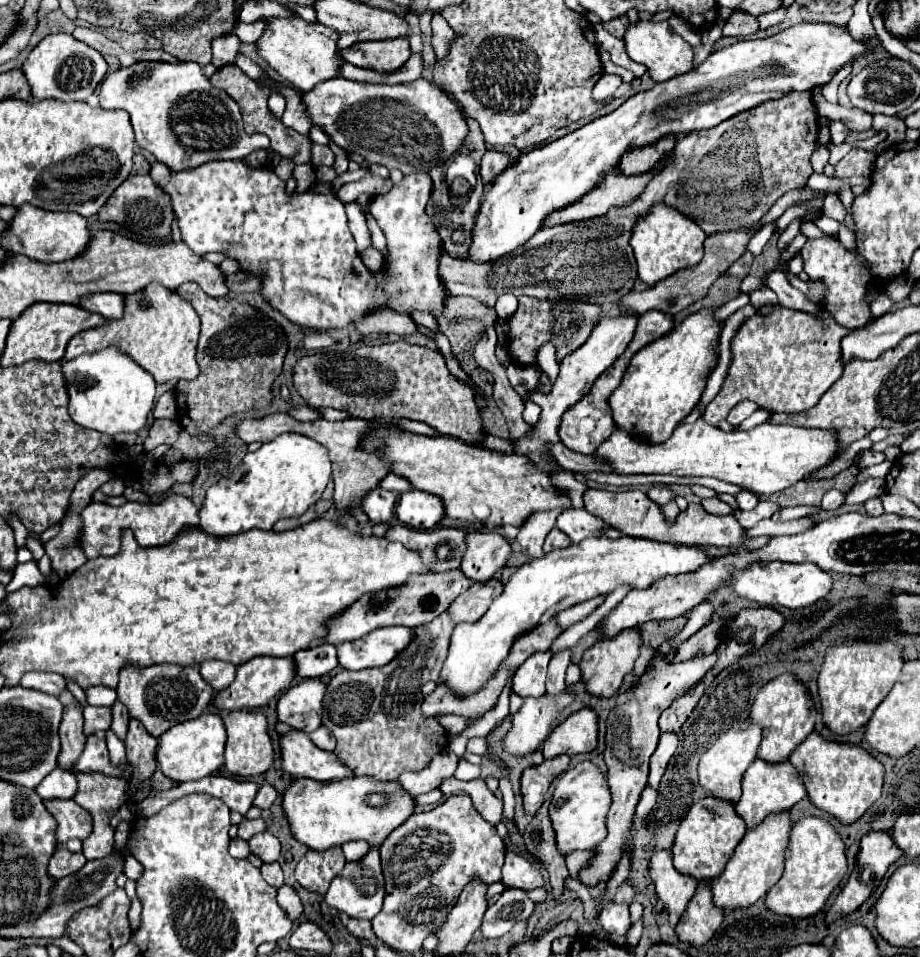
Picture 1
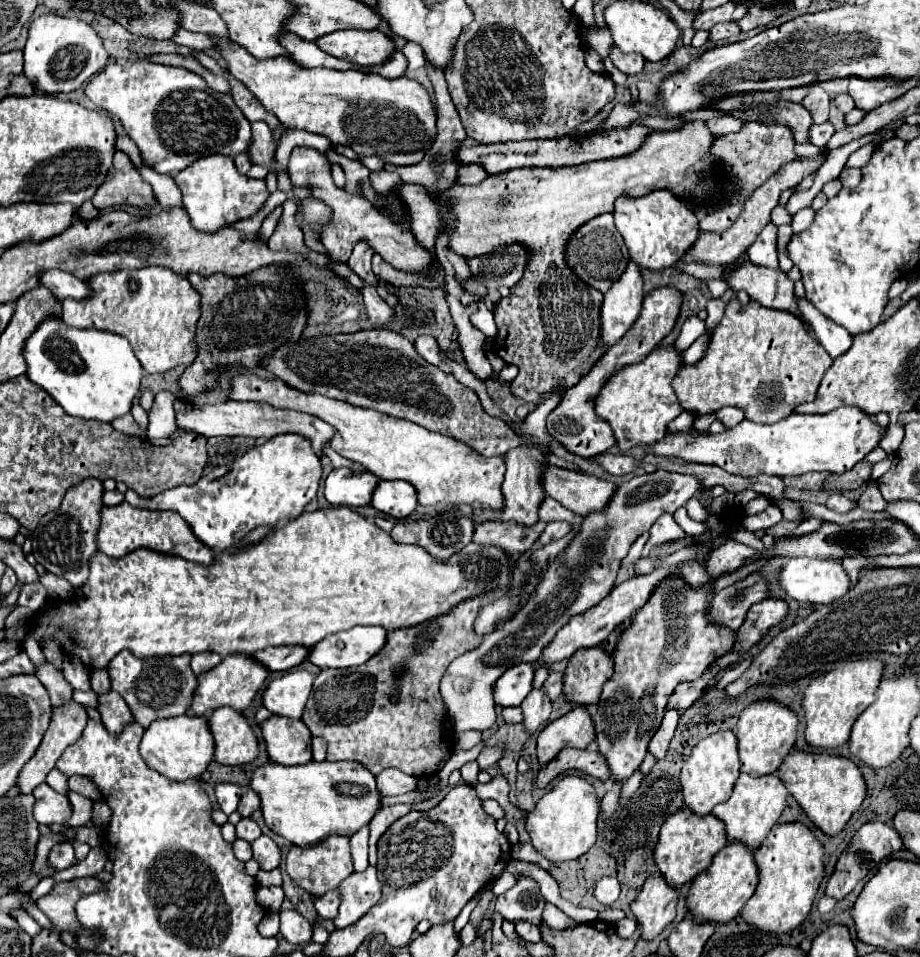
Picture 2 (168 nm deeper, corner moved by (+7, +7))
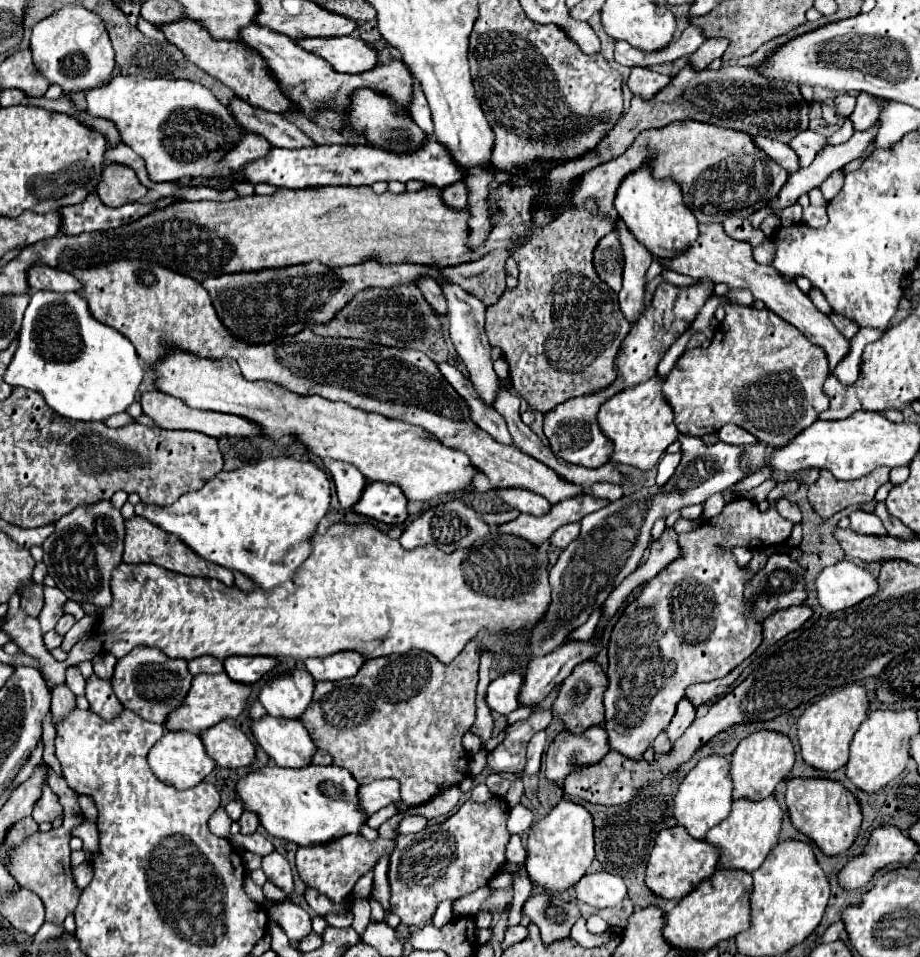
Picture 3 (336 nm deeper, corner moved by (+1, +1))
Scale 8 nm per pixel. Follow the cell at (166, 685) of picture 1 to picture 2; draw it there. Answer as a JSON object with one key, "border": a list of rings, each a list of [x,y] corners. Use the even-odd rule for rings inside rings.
{"border":[[[121,651],[115,659],[111,659],[107,671],[111,677],[111,689],[117,691],[129,705],[133,719],[149,727],[157,719],[177,717],[189,711],[193,691],[197,687],[197,677],[189,667],[191,655],[183,653],[179,657],[151,657],[137,659],[129,651]]]}

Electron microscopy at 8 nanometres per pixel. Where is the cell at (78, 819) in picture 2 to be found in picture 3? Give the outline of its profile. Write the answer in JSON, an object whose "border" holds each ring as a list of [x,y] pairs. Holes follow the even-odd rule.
{"border":[[[45,767],[45,773],[47,773],[47,785],[53,789],[53,793],[59,797],[59,801],[63,805],[63,811],[65,811],[63,823],[61,823],[61,827],[51,829],[47,833],[41,833],[41,831],[33,833],[21,845],[9,849],[5,855],[5,861],[1,861],[1,863],[5,865],[5,869],[11,873],[11,877],[19,885],[33,889],[41,897],[41,901],[45,903],[45,909],[47,909],[47,915],[45,915],[47,921],[63,923],[65,917],[75,911],[79,895],[81,895],[81,891],[75,887],[75,881],[71,877],[69,839],[71,839],[71,829],[83,821],[83,813],[77,805],[77,793],[67,787],[65,779],[61,775],[57,775],[51,767]]]}

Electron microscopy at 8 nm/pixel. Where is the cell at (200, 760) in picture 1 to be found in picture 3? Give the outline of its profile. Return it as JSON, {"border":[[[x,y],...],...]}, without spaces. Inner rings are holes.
{"border":[[[179,731],[179,733],[165,733],[153,745],[153,749],[149,751],[149,767],[163,783],[177,789],[189,789],[201,783],[215,769],[215,761],[207,755],[199,735]]]}

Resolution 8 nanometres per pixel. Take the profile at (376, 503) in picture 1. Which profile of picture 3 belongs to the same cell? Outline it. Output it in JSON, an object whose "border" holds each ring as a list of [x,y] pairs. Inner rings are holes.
{"border":[[[329,461],[327,469],[333,477],[341,507],[351,509],[353,503],[357,503],[357,499],[361,497],[367,479],[361,475],[361,471],[357,471],[353,465],[343,461]]]}

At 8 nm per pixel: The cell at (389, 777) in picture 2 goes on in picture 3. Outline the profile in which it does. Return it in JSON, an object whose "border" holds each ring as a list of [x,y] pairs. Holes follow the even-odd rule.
{"border":[[[381,779],[359,787],[359,811],[371,817],[375,811],[399,801],[399,783],[395,779]]]}

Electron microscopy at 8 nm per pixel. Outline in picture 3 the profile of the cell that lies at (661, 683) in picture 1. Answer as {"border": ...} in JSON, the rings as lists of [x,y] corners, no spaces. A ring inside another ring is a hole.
{"border":[[[797,479],[777,483],[777,487],[771,491],[771,505],[763,513],[757,509],[757,503],[745,497],[735,497],[723,507],[717,517],[703,521],[697,529],[679,533],[681,555],[663,571],[659,571],[651,581],[647,581],[641,593],[625,605],[623,615],[617,619],[609,639],[609,687],[605,691],[605,729],[609,733],[611,749],[619,751],[625,757],[641,759],[645,749],[655,741],[655,737],[669,727],[675,715],[675,707],[689,685],[725,677],[761,645],[761,623],[757,623],[757,619],[749,615],[751,603],[743,597],[745,585],[755,573],[737,565],[733,549],[763,549],[783,545],[789,539],[795,523],[783,519],[775,505],[779,499],[783,499],[787,493],[797,491],[799,487],[801,483]]]}

